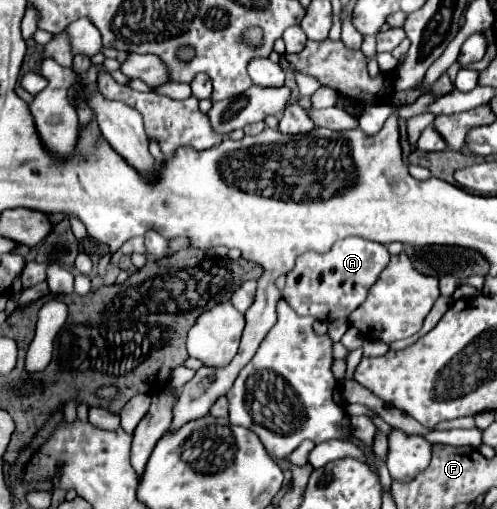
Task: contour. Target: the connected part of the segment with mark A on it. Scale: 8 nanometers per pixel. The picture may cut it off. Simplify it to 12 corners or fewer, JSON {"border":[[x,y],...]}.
{"border":[[360,237],[300,255],[282,297],[300,315],[344,319],[390,253]]}

